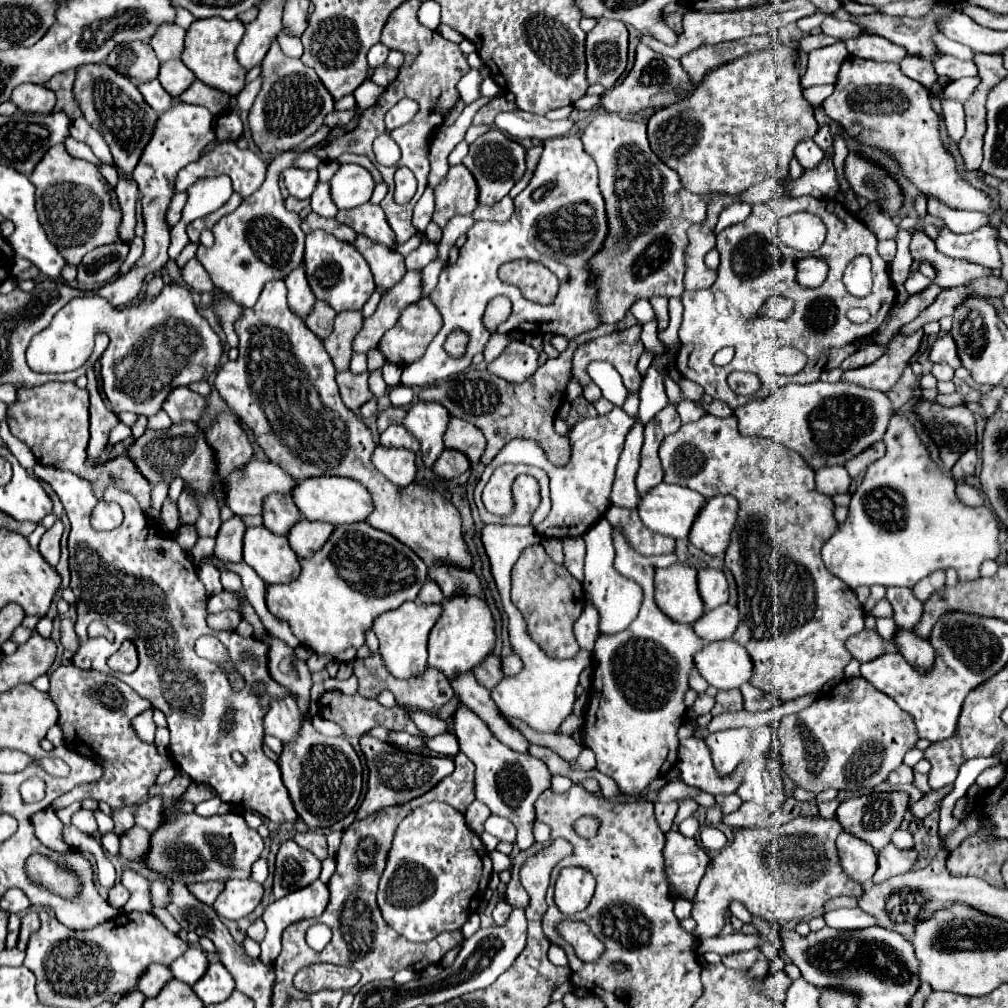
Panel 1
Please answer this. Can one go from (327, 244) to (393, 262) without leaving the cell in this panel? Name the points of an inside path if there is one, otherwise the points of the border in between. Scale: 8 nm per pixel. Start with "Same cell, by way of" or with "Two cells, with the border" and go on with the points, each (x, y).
Two cells, with the border (353, 243), (354, 248), (364, 256), (369, 264), (375, 281), (375, 288)

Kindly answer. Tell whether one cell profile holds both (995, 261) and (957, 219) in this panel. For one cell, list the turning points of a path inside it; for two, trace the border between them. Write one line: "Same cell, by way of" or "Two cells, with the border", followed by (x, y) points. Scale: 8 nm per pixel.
Two cells, with the border (945, 227), (948, 227), (956, 234), (969, 234), (978, 230), (978, 228), (990, 225)

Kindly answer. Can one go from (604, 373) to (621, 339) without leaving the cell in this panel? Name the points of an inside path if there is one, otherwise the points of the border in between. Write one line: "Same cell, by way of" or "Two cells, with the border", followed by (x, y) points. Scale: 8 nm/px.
Two cells, with the border (591, 381), (587, 373), (588, 364), (593, 361), (604, 361), (610, 363), (619, 371), (622, 382), (629, 393)

